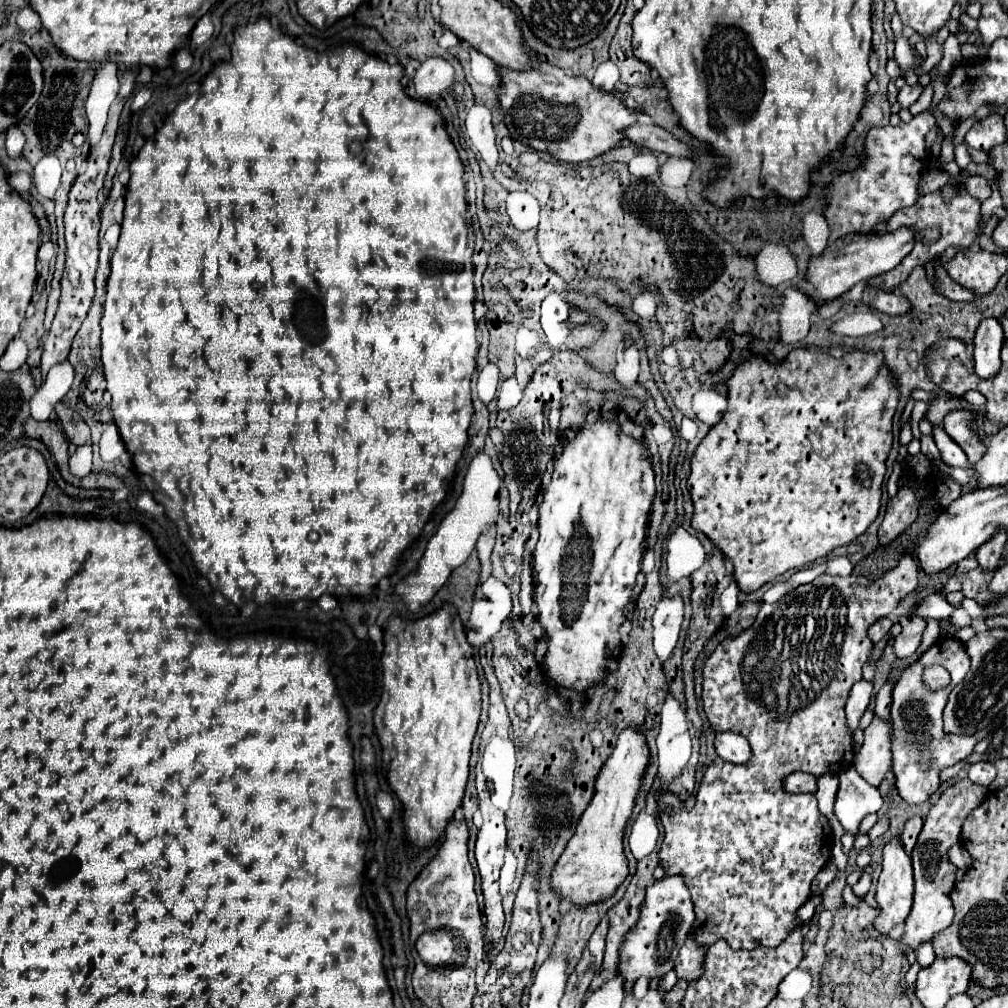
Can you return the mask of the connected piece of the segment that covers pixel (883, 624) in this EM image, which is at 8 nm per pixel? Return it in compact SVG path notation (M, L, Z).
M881 617L879 621L875 621L871 627L869 627L869 639L873 641L873 643L879 643L881 639L885 639L887 637L887 633L889 633L889 627L891 627L893 623L887 619L887 617Z

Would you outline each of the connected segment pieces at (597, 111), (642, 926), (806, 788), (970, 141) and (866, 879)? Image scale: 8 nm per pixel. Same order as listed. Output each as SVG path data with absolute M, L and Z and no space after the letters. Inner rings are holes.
M541 63L537 69L531 71L509 71L501 69L503 87L499 91L501 109L505 115L505 125L511 131L511 137L533 147L547 151L553 159L565 161L565 163L581 163L595 159L609 149L617 147L619 141L625 141L625 129L637 123L639 111L635 107L629 107L621 93L617 91L601 91L593 87L593 83L585 77L569 77L559 67L553 67L549 63Z
M663 877L655 885L647 889L641 919L633 931L627 933L625 943L621 947L619 971L625 981L637 981L639 977L647 977L649 981L665 977L667 971L673 969L679 949L683 947L689 929L693 927L693 901L689 899L689 887L683 877Z
M791 773L783 779L783 789L789 793L815 793L815 777L809 773Z
M989 115L987 119L979 121L979 125L973 125L965 135L965 143L981 151L989 151L991 147L1005 141L1007 141L1007 131L1001 115Z
M863 871L861 879L853 885L853 893L855 893L855 895L859 895L859 897L865 897L865 895L867 895L867 891L869 891L869 887L871 887L871 875L869 875L867 871Z

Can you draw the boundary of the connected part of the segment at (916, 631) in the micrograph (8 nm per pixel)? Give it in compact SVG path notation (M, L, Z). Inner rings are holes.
M903 615L899 619L901 633L893 641L893 649L897 657L911 657L921 643L921 635L925 631L925 619L917 615Z

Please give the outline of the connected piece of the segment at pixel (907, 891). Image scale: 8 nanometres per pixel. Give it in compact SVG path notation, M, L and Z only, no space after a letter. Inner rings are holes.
M893 837L885 847L883 847L883 871L877 881L877 905L881 909L881 915L875 919L875 925L879 933L887 935L897 923L903 923L905 917L909 915L909 909L913 905L913 867L911 867L911 857L905 853L903 843L899 837Z

